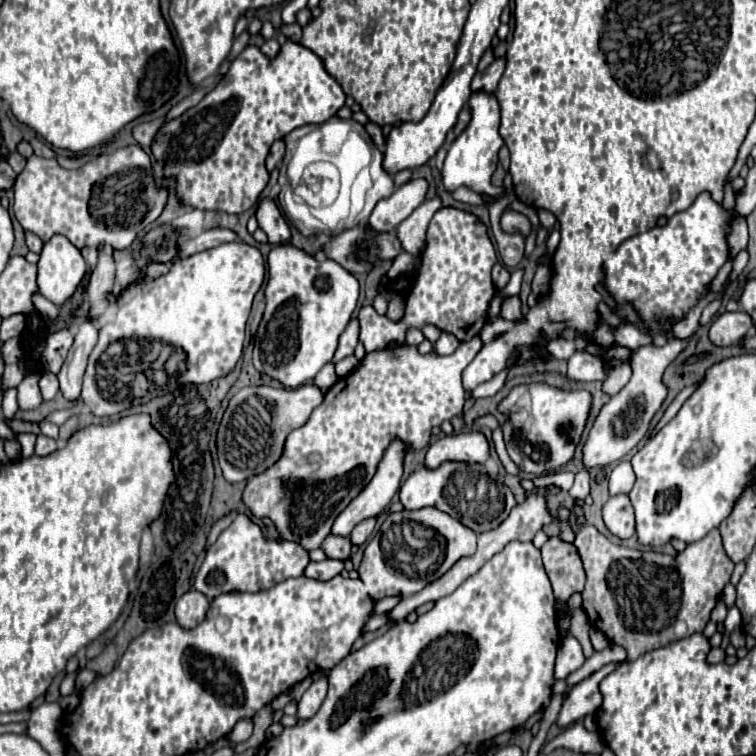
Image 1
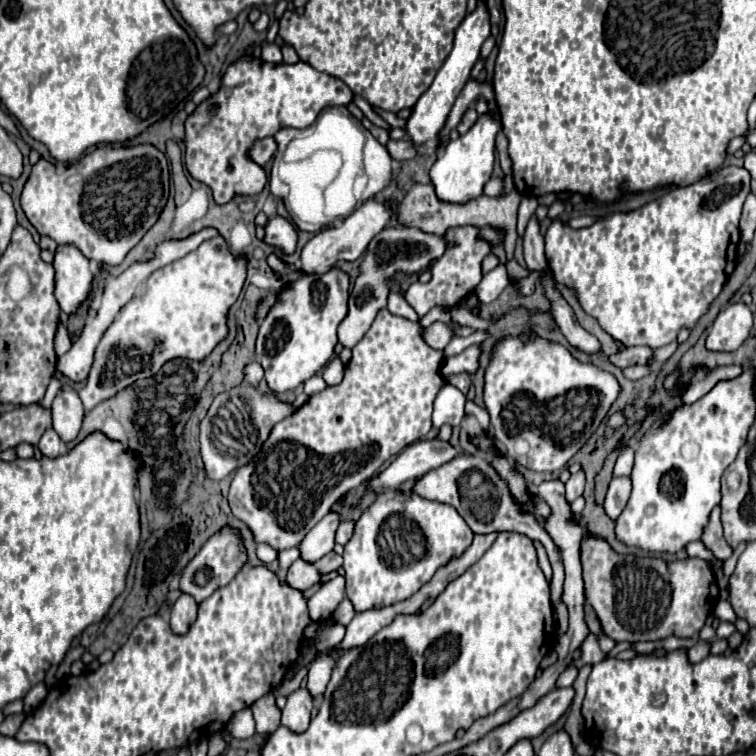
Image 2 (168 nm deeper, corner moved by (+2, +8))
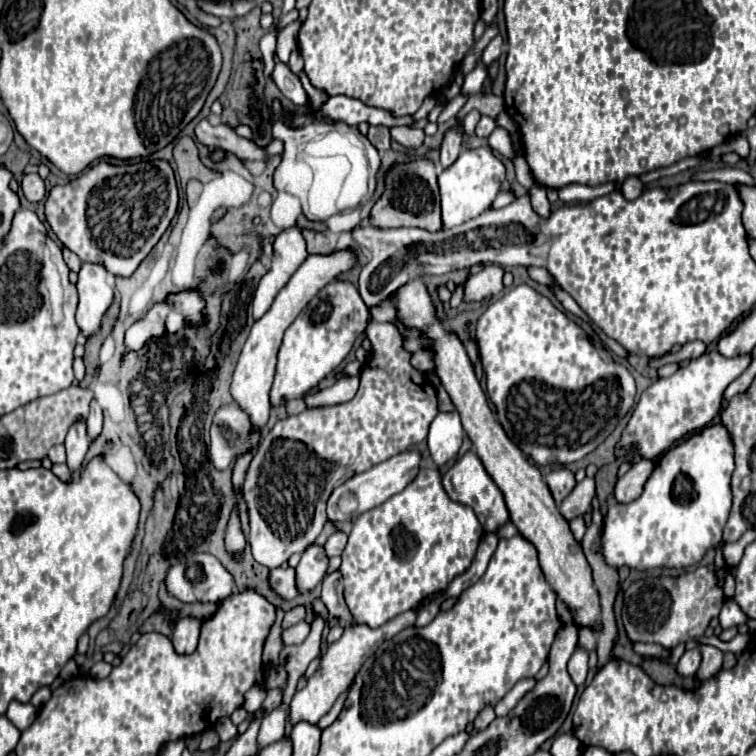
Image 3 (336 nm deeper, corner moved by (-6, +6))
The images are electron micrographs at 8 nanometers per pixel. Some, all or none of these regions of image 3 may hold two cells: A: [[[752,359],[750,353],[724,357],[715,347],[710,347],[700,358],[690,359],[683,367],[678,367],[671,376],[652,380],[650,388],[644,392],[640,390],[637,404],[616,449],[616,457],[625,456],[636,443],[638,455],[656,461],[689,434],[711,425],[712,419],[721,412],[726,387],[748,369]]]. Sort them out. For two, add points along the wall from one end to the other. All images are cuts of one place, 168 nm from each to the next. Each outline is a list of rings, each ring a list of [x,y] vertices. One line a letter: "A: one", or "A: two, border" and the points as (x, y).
A: one

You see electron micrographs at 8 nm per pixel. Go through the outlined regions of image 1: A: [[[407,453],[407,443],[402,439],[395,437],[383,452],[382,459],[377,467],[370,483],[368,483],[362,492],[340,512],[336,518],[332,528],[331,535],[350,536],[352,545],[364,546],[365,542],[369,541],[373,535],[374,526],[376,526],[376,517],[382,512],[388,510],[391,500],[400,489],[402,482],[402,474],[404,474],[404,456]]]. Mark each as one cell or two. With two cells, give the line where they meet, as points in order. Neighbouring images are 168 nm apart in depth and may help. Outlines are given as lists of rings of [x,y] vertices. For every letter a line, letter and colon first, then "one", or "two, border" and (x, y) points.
A: two, border (375, 517), (362, 519), (351, 530), (349, 535)

